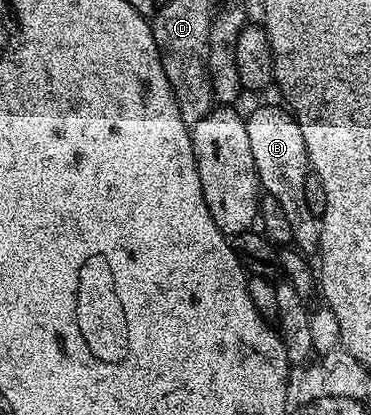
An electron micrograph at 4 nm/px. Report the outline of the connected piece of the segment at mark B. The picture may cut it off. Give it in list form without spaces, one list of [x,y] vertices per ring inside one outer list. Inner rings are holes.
[[[261,105],[247,113],[245,118],[251,155],[254,156],[262,190],[279,203],[281,213],[287,219],[290,240],[298,252],[302,256],[316,256],[320,252],[322,227],[320,218],[311,211],[306,199],[306,179],[311,175],[311,166],[297,121],[281,105]]]

